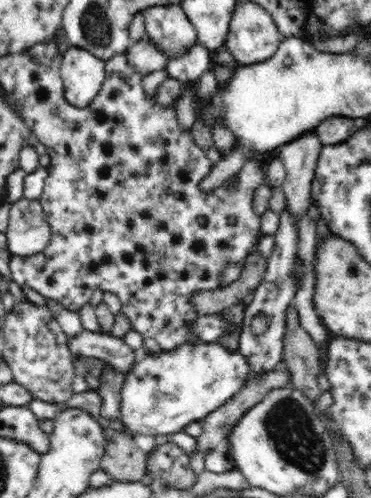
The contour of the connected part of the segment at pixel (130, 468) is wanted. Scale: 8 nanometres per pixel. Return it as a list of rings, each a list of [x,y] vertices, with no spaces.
[[[114,430],[104,431],[105,452],[101,469],[118,482],[138,482],[146,473],[148,455],[143,452],[132,435]]]

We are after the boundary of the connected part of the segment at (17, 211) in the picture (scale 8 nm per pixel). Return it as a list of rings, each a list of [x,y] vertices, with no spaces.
[[[22,197],[11,203],[5,234],[11,255],[33,257],[48,246],[51,230],[39,199]]]

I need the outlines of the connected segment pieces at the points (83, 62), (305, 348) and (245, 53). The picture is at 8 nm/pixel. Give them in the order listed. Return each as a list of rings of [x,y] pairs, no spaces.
[[[71,47],[61,56],[64,94],[70,104],[85,107],[105,81],[105,61],[84,48]]]
[[[288,306],[285,313],[282,362],[290,371],[292,387],[300,390],[313,403],[323,392],[317,381],[317,376],[323,372],[322,351],[300,325],[294,306]]]
[[[237,1],[230,19],[225,47],[238,65],[251,65],[272,58],[280,47],[283,35],[278,30],[272,15],[252,1]]]

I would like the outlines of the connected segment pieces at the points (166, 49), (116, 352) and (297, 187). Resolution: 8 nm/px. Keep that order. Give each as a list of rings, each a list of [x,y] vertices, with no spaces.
[[[180,4],[151,6],[142,10],[142,15],[144,15],[147,37],[168,56],[168,60],[180,56],[180,54],[186,54],[196,44],[196,29],[194,29],[194,25],[192,25],[186,11],[180,7]]]
[[[85,330],[76,336],[70,336],[68,347],[70,347],[73,362],[80,356],[98,358],[124,375],[130,372],[130,368],[134,366],[134,362],[140,355],[126,345],[123,338],[98,331]]]
[[[317,131],[301,134],[280,147],[279,156],[284,161],[287,174],[281,185],[286,211],[290,211],[296,221],[307,213],[311,201],[311,183],[322,147]]]

